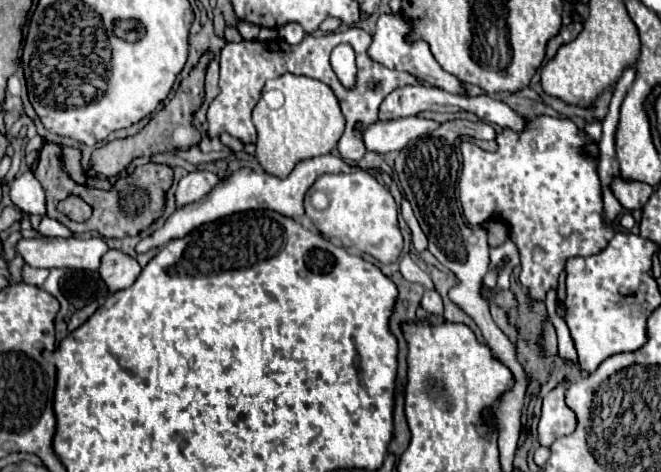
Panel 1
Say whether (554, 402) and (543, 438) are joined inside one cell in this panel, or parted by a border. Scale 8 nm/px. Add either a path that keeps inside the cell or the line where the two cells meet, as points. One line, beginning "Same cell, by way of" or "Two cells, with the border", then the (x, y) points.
Same cell, by way of (547, 418)

